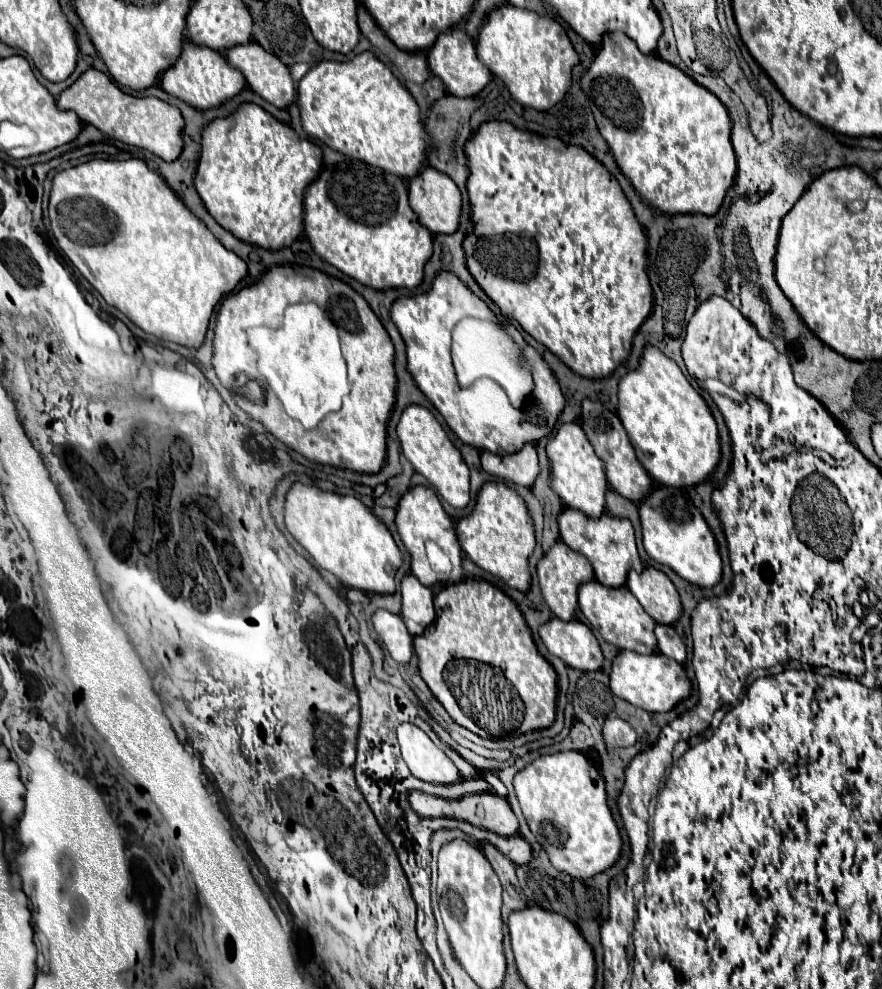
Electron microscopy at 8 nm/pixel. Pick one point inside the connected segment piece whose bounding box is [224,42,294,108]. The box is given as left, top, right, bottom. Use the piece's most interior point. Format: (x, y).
(265, 74)

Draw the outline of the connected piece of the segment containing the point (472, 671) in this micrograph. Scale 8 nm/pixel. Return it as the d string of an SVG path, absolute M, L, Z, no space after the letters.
M466 578L440 590L434 596L434 608L436 620L422 636L414 636L414 648L424 682L450 718L482 738L508 738L510 734L518 736L548 728L556 714L556 672L548 660L538 654L518 606L490 582Z

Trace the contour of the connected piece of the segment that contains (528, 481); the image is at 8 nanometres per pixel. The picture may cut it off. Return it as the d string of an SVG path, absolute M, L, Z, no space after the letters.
M534 444L524 446L516 454L498 456L492 452L482 452L482 468L498 478L510 480L518 486L532 486L538 476L538 456Z

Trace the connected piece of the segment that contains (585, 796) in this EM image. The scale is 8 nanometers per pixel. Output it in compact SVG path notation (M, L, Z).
M566 750L536 758L514 776L514 790L532 834L556 870L586 880L618 860L622 838L606 802L604 780L584 754Z

